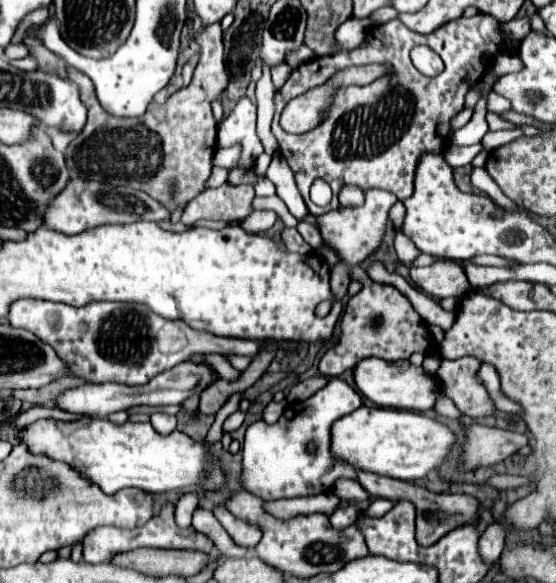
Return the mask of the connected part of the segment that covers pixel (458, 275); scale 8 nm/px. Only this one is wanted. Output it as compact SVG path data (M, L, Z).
M437 261L429 267L411 267L413 283L431 297L461 297L471 289L465 271L455 261Z

